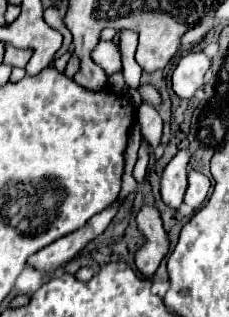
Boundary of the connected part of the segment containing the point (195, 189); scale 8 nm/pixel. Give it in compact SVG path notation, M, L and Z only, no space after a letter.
M191 170L189 172L189 188L185 192L185 204L191 206L191 208L199 208L205 198L207 198L207 192L209 192L209 178L197 170Z

